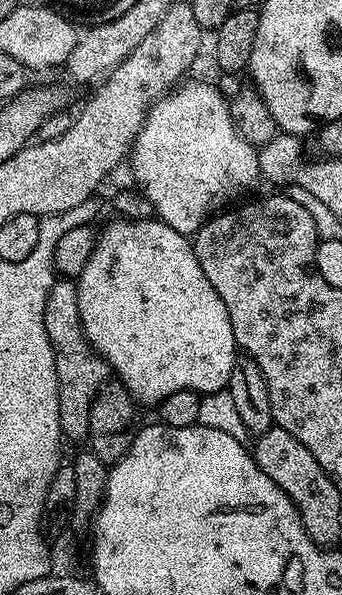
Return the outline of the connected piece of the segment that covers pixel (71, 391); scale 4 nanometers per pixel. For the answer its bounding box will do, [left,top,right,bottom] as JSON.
[44,277,109,440]

